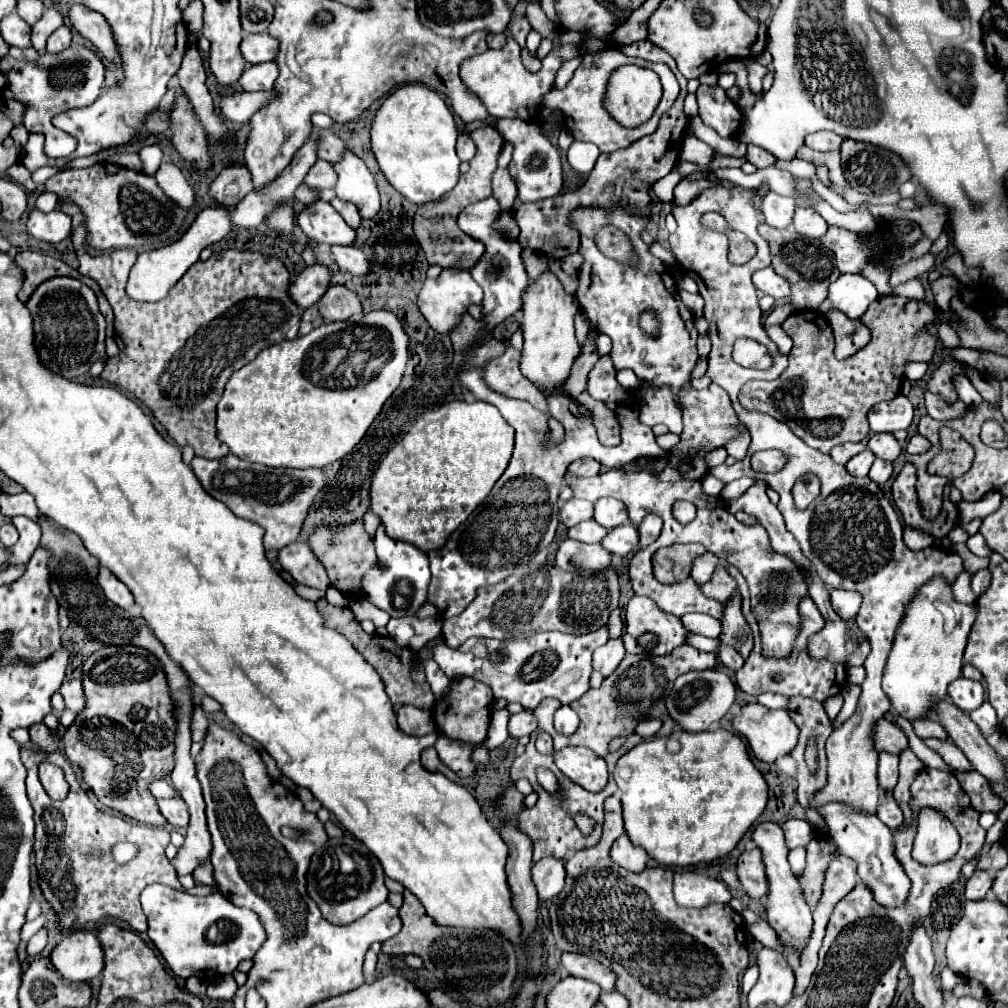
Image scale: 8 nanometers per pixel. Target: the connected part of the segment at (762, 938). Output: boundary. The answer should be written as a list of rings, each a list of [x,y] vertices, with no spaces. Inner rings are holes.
[[[758,919],[756,923],[748,925],[748,933],[750,933],[758,943],[762,943],[764,947],[772,947],[772,949],[776,949],[776,951],[784,951],[782,943],[780,943],[778,937],[776,937],[776,931],[774,931],[764,919]]]

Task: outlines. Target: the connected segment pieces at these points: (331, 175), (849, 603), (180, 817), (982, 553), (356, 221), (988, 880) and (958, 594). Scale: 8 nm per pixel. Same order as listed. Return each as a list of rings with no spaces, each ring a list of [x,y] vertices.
[[[316,161],[316,165],[310,169],[310,173],[308,173],[304,183],[312,185],[312,187],[318,187],[318,189],[330,189],[336,183],[336,173],[334,173],[330,163]]]
[[[836,589],[832,591],[832,605],[834,611],[838,613],[838,617],[842,617],[844,621],[852,621],[860,609],[862,597],[856,591],[844,591],[844,589]]]
[[[160,799],[158,807],[160,807],[162,815],[166,817],[166,821],[172,827],[186,829],[186,825],[188,825],[188,809],[186,809],[186,803],[182,799],[166,799],[166,801]]]
[[[976,533],[976,535],[968,537],[966,545],[968,545],[968,549],[970,549],[974,555],[978,555],[978,557],[990,557],[990,555],[992,555],[992,551],[990,551],[990,547],[986,545],[982,533]]]
[[[332,199],[330,201],[330,205],[342,215],[342,219],[352,227],[352,229],[356,229],[358,225],[360,225],[360,215],[358,215],[358,209],[352,205],[352,203],[348,203],[348,201],[342,201],[342,199]]]
[[[976,869],[974,875],[966,881],[966,893],[964,893],[966,899],[970,899],[970,901],[986,899],[986,893],[990,891],[992,881],[994,881],[994,877],[992,877],[990,871],[980,871],[980,869]]]
[[[964,571],[960,577],[956,577],[956,581],[952,585],[952,591],[954,591],[956,601],[960,601],[960,603],[972,605],[976,601],[976,595],[972,591],[972,575],[968,571]]]

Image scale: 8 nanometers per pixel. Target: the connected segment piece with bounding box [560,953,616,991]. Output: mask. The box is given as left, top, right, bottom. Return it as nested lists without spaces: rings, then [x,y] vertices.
[[[562,953],[560,963],[570,975],[590,979],[590,981],[598,983],[602,987],[602,991],[612,991],[614,989],[616,973],[612,969],[604,967],[602,963],[598,963],[592,957],[586,957],[586,955],[580,955],[580,953]]]

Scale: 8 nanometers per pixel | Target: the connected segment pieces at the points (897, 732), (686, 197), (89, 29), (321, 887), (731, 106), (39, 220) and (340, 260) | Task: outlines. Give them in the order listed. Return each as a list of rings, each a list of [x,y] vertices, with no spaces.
[[[884,719],[884,721],[878,721],[876,727],[878,729],[874,731],[874,741],[876,741],[878,751],[888,751],[888,753],[898,755],[902,749],[908,747],[908,737],[898,725]]]
[[[714,174],[685,177],[674,189],[673,205],[686,206],[708,187],[722,185],[731,189],[734,183],[726,179],[717,178]]]
[[[72,5],[68,9],[68,19],[70,19],[72,27],[84,39],[88,39],[96,47],[100,47],[100,51],[108,59],[116,59],[116,43],[114,43],[114,37],[110,33],[110,27],[108,27],[106,19],[100,13],[90,11],[84,5]]]
[[[350,833],[340,839],[328,839],[326,845],[314,851],[306,881],[310,899],[316,901],[322,915],[334,925],[352,923],[356,917],[366,915],[388,897],[380,861],[366,849],[366,845],[362,845]]]
[[[701,84],[696,91],[700,119],[718,131],[720,137],[732,137],[738,131],[742,113],[722,87]]]
[[[34,209],[28,217],[28,231],[46,243],[60,243],[70,237],[70,217],[62,211],[52,211],[52,213],[40,213]]]
[[[332,245],[330,251],[342,271],[348,271],[352,275],[368,273],[368,259],[360,249],[356,249],[352,245]]]

